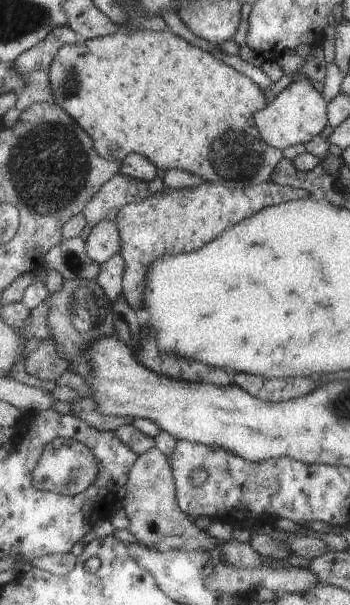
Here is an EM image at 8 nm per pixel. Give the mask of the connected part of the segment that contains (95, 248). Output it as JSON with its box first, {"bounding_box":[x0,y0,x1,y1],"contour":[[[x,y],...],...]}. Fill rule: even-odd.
{"bounding_box":[85,221,122,265],"contour":[[[102,221],[93,226],[85,240],[88,256],[99,265],[108,262],[121,249],[122,238],[116,221]]]}

